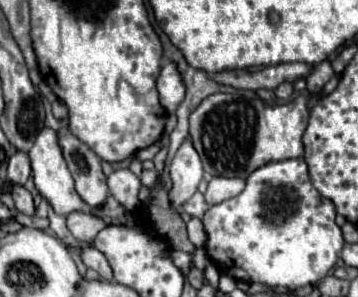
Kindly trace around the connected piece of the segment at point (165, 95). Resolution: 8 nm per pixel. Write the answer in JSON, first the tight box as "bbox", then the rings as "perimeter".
{"bbox":[156,62,186,114],"perimeter":[[[164,62],[160,76],[156,80],[156,88],[158,88],[160,104],[166,108],[166,112],[172,114],[178,108],[178,104],[182,102],[184,92],[186,92],[184,82],[182,82],[174,62]]]}

